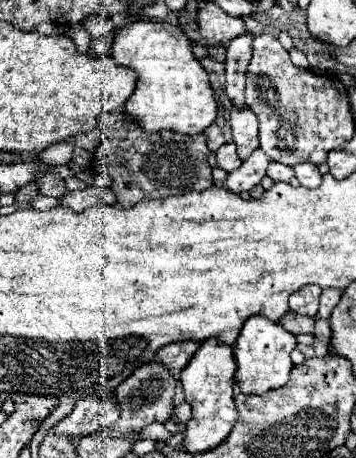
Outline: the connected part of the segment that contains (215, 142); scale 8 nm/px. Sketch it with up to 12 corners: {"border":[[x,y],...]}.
{"border":[[217,123],[209,125],[203,133],[207,147],[217,151],[223,143],[223,131]]}

